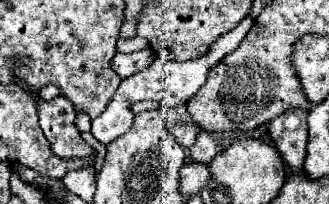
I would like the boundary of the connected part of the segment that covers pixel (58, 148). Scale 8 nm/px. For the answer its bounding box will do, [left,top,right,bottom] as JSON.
[20,82,96,158]

